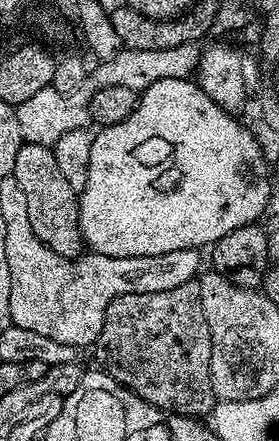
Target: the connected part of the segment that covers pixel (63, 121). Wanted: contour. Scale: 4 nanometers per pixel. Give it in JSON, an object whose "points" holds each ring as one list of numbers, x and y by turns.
{"points":[[189,42,163,50,135,50,123,47,113,60,99,61,95,65,97,67,90,70,87,82,75,93,60,94,50,87,16,105,22,142,52,147,59,139,63,139,63,135,67,135,67,131,86,128,92,120,90,115,92,96,103,87,128,87,142,93,152,83,157,83,161,79,192,78,196,74,204,48,202,42]]}

